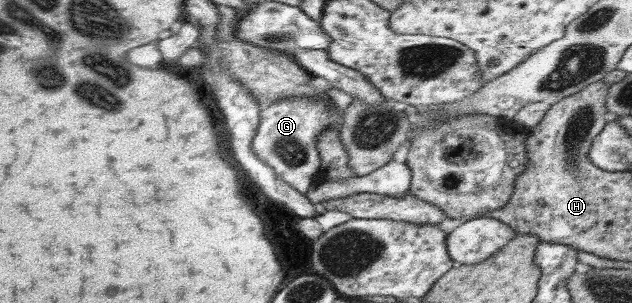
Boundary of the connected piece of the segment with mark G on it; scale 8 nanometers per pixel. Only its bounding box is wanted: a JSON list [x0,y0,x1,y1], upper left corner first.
[253,96,344,195]

